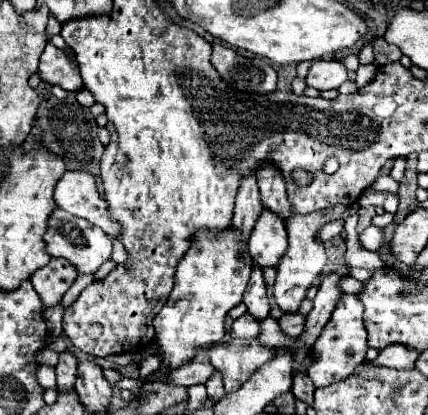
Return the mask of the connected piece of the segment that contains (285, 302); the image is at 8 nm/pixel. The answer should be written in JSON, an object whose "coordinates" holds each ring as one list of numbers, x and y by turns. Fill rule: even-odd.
{"coordinates":[[353,204,353,206,335,206,335,208,327,208,327,210,317,210,313,214,307,214,307,216,299,216,299,214,293,214,287,222,287,232,289,232,289,250,287,254,283,256,283,260,279,262,277,266,277,282,275,282,275,288,273,288,273,296,277,300,277,306,281,308,283,314,291,314,291,312,299,312,299,306,301,302,305,300,307,296,307,290,311,288,313,280,319,276,319,272,325,268,327,264,327,256,325,256,325,248,323,244,319,244,315,240,315,234,317,230,327,224,327,222,333,222,333,220,345,220,347,216,359,212,359,204]]}

